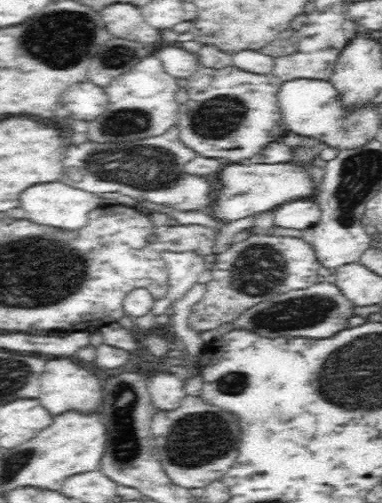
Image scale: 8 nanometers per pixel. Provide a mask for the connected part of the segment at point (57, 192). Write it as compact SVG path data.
M62 180L30 186L20 194L20 207L27 212L27 220L68 232L83 228L88 223L88 214L104 204L98 195L67 185Z

